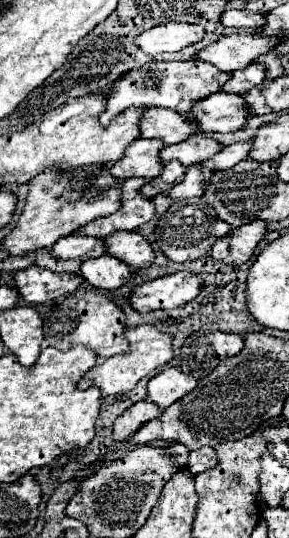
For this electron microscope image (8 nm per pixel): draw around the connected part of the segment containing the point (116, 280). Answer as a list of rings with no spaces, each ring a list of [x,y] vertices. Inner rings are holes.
[[[99,256],[81,264],[81,276],[95,288],[115,290],[129,280],[131,268],[113,256]]]

